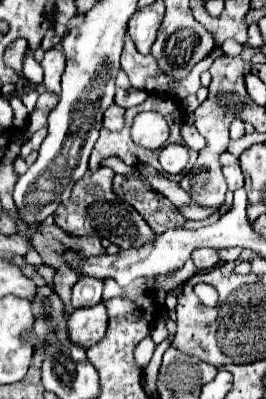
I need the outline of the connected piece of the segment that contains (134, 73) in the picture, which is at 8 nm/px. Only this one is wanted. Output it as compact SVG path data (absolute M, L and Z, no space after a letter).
M125 36L125 48L123 48L123 54L121 54L121 68L127 72L131 86L139 88L139 90L145 90L147 78L165 74L151 54L141 56L135 50L135 44L129 40L129 36Z

